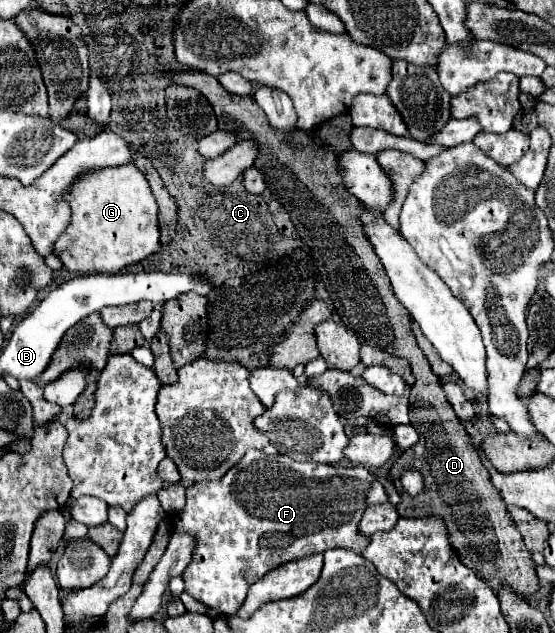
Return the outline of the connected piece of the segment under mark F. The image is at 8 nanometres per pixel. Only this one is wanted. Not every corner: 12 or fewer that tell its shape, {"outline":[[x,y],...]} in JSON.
{"outline":[[248,451],[186,489],[186,593],[232,617],[282,563],[350,549],[366,467]]}

